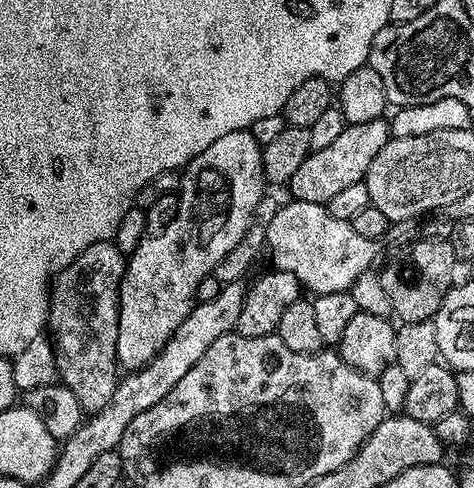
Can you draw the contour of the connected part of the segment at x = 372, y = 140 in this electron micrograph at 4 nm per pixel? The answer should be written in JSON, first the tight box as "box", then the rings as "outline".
{"box":[288,117,391,205],"outline":[[[382,117],[372,119],[368,123],[347,125],[329,147],[310,152],[308,159],[300,163],[296,175],[292,175],[288,183],[289,196],[296,201],[326,205],[339,191],[352,187],[352,183],[365,181],[368,167],[372,167],[372,159],[380,155],[391,136],[389,120]]]}

